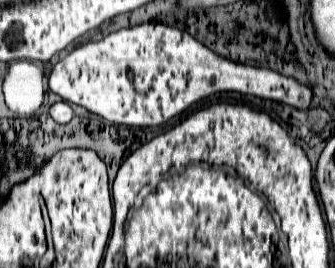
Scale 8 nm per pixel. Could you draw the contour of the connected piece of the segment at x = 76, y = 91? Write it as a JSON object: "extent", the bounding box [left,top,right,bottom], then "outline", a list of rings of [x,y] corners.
{"extent":[48,23,312,127],"outline":[[[162,23],[120,29],[98,43],[76,47],[54,65],[48,87],[64,101],[82,105],[113,125],[130,127],[165,124],[192,103],[220,91],[240,91],[282,101],[298,109],[306,109],[312,99],[310,87],[270,69],[234,63],[204,47],[190,33]]]}

